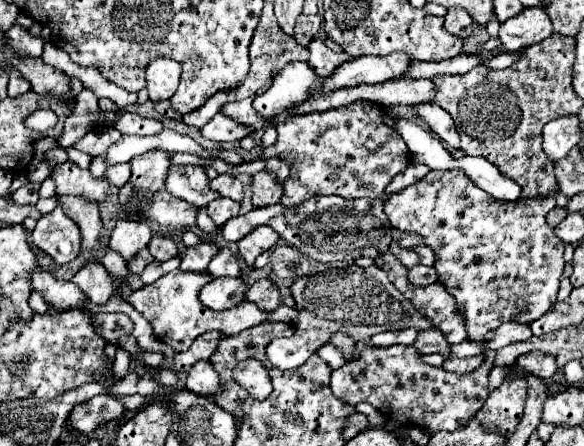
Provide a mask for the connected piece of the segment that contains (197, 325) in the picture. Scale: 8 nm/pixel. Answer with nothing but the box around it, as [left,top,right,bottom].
[129,269,267,351]

